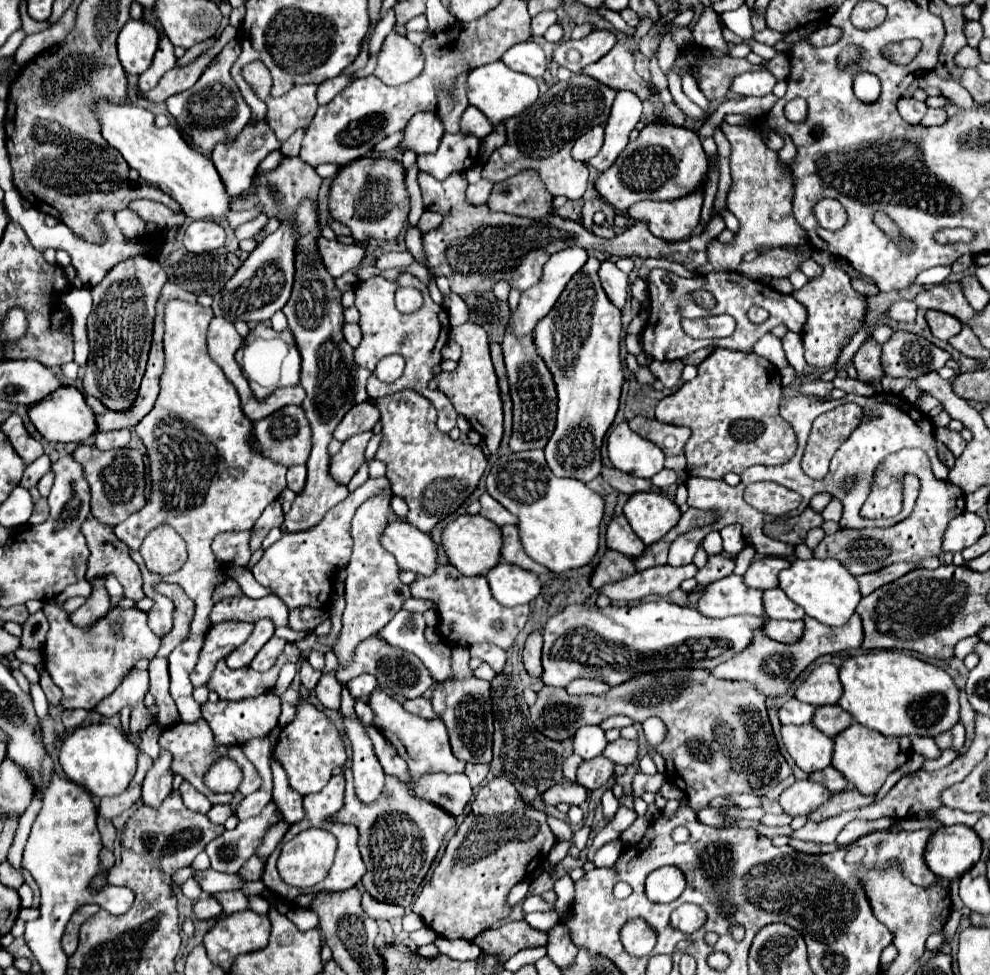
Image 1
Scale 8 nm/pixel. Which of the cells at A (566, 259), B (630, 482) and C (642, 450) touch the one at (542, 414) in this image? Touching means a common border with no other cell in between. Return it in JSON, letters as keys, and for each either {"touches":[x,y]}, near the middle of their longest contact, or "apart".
{"A":{"touches":[519,336]},"B":"apart","C":"apart"}

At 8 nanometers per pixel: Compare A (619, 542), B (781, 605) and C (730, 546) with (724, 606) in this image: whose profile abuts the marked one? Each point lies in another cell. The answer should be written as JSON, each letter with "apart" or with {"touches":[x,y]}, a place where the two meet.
{"A":"apart","B":{"touches":[763,604]},"C":"apart"}

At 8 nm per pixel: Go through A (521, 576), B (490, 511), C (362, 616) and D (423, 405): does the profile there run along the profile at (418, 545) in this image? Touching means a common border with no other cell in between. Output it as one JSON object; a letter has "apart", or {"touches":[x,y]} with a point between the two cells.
{"A":"apart","B":"apart","C":{"touches":[388,550]},"D":{"touches":[416,527]}}

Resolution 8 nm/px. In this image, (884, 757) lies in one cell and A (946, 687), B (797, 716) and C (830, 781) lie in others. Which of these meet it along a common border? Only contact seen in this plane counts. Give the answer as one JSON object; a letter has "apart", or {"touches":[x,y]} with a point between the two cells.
{"A":{"touches":[875,730]},"B":"apart","C":{"touches":[843,775]}}

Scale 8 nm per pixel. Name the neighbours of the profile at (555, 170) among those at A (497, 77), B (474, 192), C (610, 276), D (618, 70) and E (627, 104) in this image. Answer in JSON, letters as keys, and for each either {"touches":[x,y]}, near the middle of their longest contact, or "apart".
{"A":{"touches":[523,110]},"B":{"touches":[488,178]},"C":"apart","D":{"touches":[599,80]},"E":{"touches":[611,108]}}

